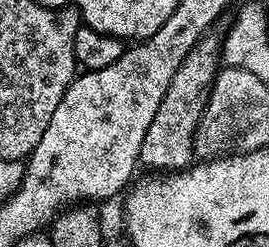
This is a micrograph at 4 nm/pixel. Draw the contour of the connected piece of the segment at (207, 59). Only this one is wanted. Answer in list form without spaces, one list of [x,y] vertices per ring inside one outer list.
[[[210,37],[199,38],[192,52],[184,56],[180,68],[176,68],[176,76],[172,76],[172,84],[168,84],[168,92],[164,92],[164,100],[160,100],[160,108],[156,108],[156,116],[152,124],[148,124],[148,133],[144,135],[144,144],[140,144],[138,157],[139,163],[150,169],[147,171],[185,170],[195,157],[194,133],[202,119],[204,108],[208,104],[210,89],[220,69],[220,42],[219,39],[217,42]]]

